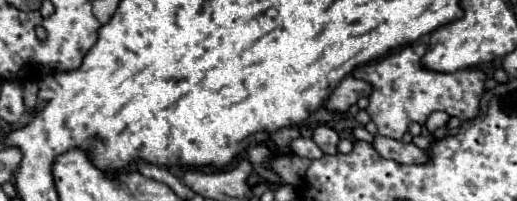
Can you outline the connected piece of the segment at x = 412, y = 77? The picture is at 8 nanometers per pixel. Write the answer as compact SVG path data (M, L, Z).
M406 45L376 63L366 63L354 69L354 77L364 79L374 87L366 111L378 127L380 135L400 141L402 135L408 131L410 123L416 121L424 125L428 115L434 111L446 111L450 117L458 117L460 121L476 117L480 97L484 93L486 75L476 69L460 69L456 73L428 71L420 65L426 49L426 45Z

